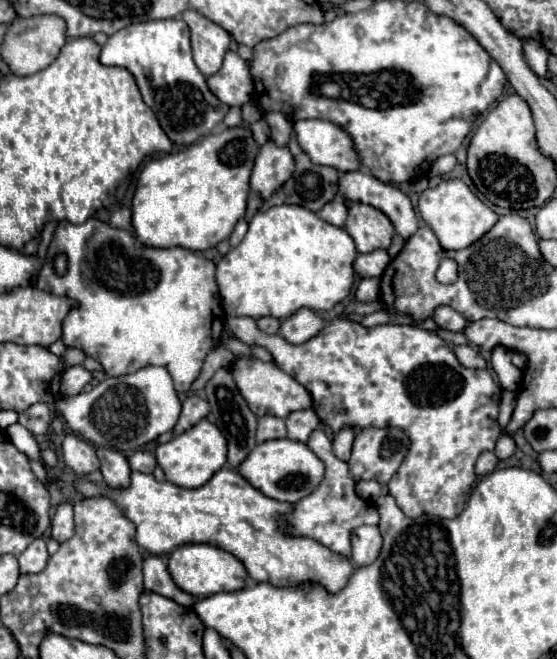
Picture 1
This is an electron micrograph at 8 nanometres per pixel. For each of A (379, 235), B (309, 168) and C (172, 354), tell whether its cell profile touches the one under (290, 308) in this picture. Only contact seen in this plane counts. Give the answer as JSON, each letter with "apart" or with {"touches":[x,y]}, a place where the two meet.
{"A":{"touches":[352,239]},"B":{"touches":[300,206]},"C":{"touches":[219,292]}}

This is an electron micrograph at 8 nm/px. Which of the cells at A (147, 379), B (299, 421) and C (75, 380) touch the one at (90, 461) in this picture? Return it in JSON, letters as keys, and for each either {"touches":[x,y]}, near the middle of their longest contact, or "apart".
{"A":{"touches":[82,438]},"B":"apart","C":"apart"}

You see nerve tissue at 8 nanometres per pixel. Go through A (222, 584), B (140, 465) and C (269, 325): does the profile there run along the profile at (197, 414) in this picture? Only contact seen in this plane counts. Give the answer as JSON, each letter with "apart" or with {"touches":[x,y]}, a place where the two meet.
{"A":"apart","B":"apart","C":"apart"}

